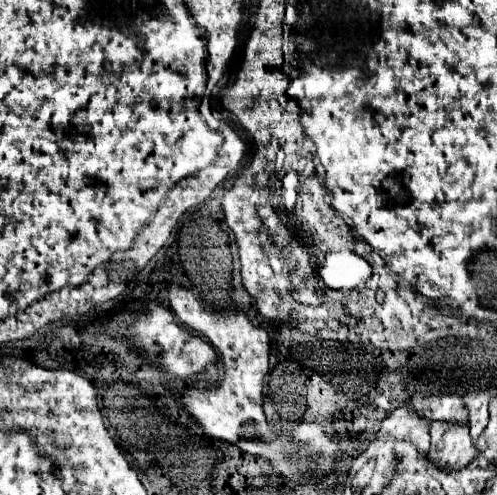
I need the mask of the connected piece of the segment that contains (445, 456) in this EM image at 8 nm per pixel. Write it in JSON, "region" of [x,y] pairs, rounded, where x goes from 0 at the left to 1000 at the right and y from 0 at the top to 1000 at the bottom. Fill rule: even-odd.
{"region":[[[871,853],[863,929],[887,945],[928,945],[960,921],[940,857]]]}

